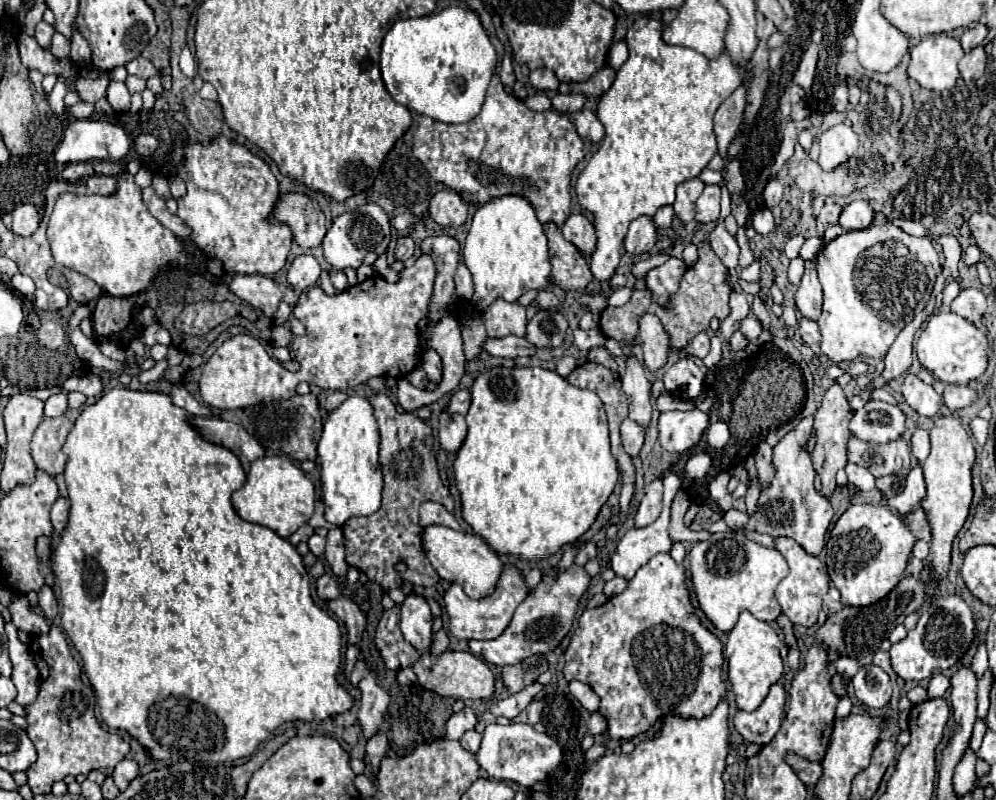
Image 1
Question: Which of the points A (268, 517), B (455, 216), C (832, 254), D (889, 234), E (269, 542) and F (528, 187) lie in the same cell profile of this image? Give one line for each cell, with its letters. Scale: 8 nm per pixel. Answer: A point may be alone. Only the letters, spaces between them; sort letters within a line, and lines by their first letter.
A
B
C D
E
F

